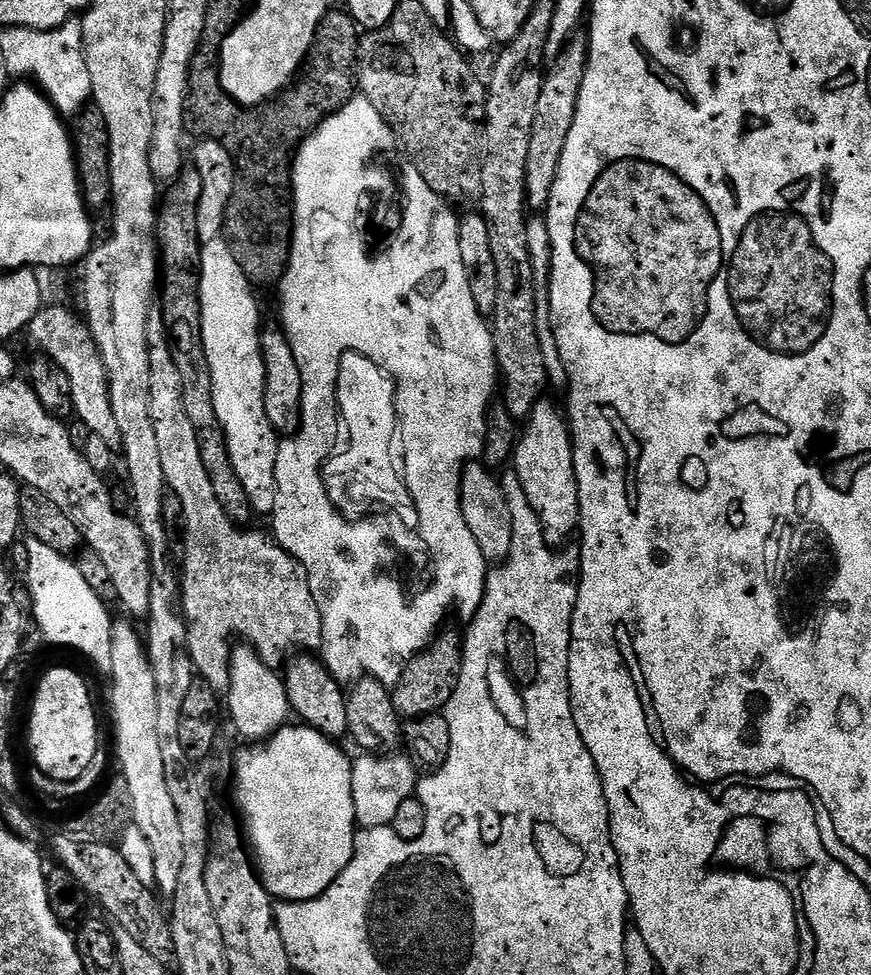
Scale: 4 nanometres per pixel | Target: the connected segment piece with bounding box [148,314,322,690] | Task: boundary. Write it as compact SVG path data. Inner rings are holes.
M153 314L148 317L148 357L150 358L150 394L152 395L152 421L154 422L154 434L158 438L158 450L162 454L162 470L164 471L165 485L174 495L180 499L180 508L184 511L184 576L182 572L182 615L188 626L188 655L192 658L193 669L198 673L199 679L205 680L211 688L224 690L228 687L228 664L232 658L234 644L231 644L232 636L241 636L241 641L247 642L255 648L256 653L262 658L264 664L279 669L293 654L301 650L316 650L322 645L322 614L318 610L318 602L311 592L310 582L308 581L307 570L295 560L290 553L282 547L275 538L267 531L264 532L244 532L243 527L237 525L235 520L231 520L218 498L214 494L214 486L210 482L210 474L202 460L202 450L198 440L196 428L190 422L184 405L184 383L182 374L178 374L178 366L174 366L174 358L168 349L168 340L164 336L164 317Z

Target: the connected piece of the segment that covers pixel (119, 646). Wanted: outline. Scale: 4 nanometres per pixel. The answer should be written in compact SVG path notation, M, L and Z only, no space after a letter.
M124 620L112 625L112 720L116 723L116 756L120 759L119 771L126 778L130 790L134 827L146 834L154 854L155 887L159 895L171 898L176 895L184 872L184 840L174 798L170 798L164 746L160 742L158 726L158 694L152 662L148 658L145 641Z

